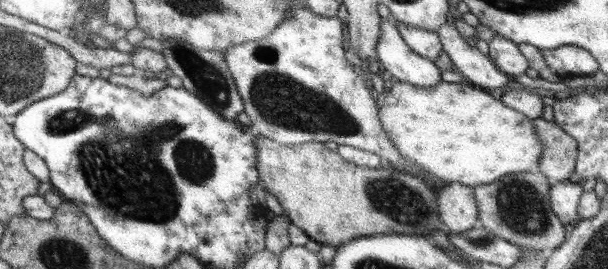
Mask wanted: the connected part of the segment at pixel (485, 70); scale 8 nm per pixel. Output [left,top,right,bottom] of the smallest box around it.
[436,23,510,93]

